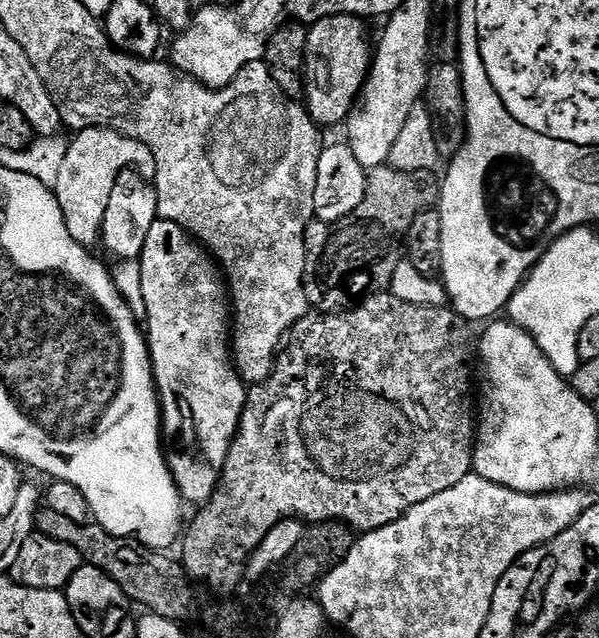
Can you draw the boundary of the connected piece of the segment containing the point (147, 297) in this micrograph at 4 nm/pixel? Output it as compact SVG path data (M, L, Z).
M159 219L153 224L151 231L147 231L147 239L143 243L139 264L141 264L141 301L145 304L146 322L144 321L144 324L147 326L149 361L153 364L153 384L157 387L157 400L161 403L161 431L164 444L167 446L169 474L173 477L174 485L177 486L180 500L182 502L190 501L194 507L200 507L209 501L214 490L217 489L225 460L231 451L233 437L237 434L237 428L245 410L247 396L247 386L237 373L235 362L231 356L231 301L227 296L227 282L212 256L194 238L190 237L183 227L170 221Z

